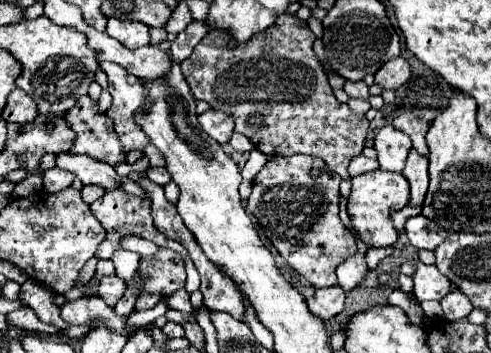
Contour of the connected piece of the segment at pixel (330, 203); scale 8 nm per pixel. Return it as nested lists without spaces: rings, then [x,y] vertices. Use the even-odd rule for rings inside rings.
[[[274,156],[266,162],[266,166],[258,172],[258,176],[252,182],[252,194],[246,200],[246,208],[256,216],[260,228],[264,234],[270,238],[270,242],[276,246],[276,250],[284,256],[288,266],[304,276],[312,286],[324,288],[324,286],[334,286],[336,284],[336,266],[342,264],[348,256],[356,254],[356,238],[354,234],[342,224],[338,216],[338,184],[340,178],[338,174],[324,170],[324,174],[316,180],[310,178],[310,168],[326,168],[326,162],[314,156]]]

